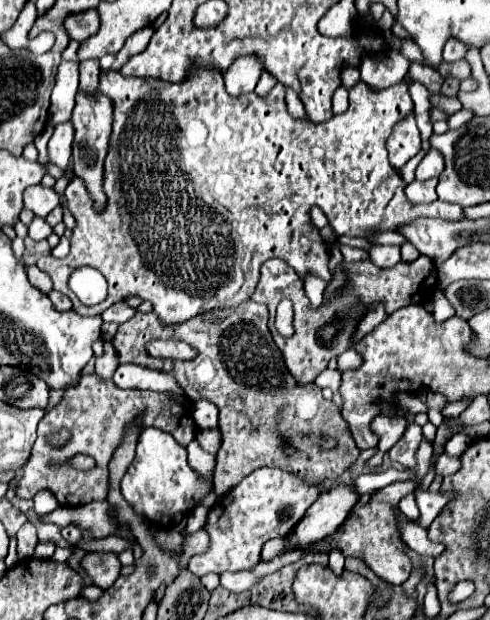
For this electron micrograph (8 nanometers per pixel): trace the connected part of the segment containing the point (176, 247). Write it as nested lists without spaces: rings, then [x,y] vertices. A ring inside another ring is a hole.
[[[192,65],[190,77],[180,83],[166,83],[152,77],[126,79],[118,71],[102,71],[100,89],[114,103],[110,149],[104,161],[106,207],[96,211],[86,183],[80,177],[72,177],[64,191],[70,213],[78,221],[70,239],[72,249],[64,259],[44,255],[36,263],[52,277],[54,289],[72,299],[72,309],[80,315],[100,315],[110,305],[134,295],[152,303],[162,325],[180,325],[212,309],[224,309],[249,300],[259,281],[260,265],[272,257],[284,259],[300,279],[318,275],[330,281],[328,245],[310,221],[310,209],[318,205],[318,199],[324,199],[322,211],[328,215],[336,233],[348,237],[394,231],[418,217],[440,217],[446,221],[466,219],[464,209],[454,203],[436,201],[432,205],[410,205],[402,191],[406,183],[388,163],[386,139],[396,123],[414,113],[414,101],[404,81],[386,89],[372,89],[364,81],[358,81],[348,89],[348,111],[324,123],[294,119],[286,109],[282,83],[276,83],[266,97],[256,93],[230,97],[224,89],[222,73],[216,67]],[[84,265],[98,269],[108,281],[106,301],[94,307],[82,305],[68,287],[70,273]]]

